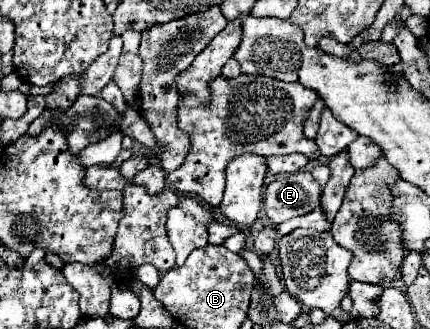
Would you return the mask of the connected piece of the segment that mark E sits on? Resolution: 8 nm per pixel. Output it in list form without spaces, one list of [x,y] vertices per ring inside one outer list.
[[[310,171],[276,175],[274,181],[264,187],[264,213],[272,225],[284,223],[316,209],[320,193],[322,187],[314,183]]]

